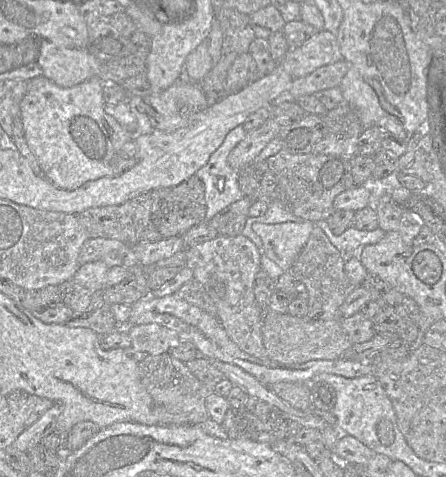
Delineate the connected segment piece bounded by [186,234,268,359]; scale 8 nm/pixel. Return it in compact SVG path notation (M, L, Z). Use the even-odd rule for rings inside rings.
M243 234L234 237L218 236L215 239L186 248L186 267L193 271L193 279L202 284L217 307L217 318L228 336L237 346L259 359L268 355L263 343L262 325L264 311L258 305L254 284L262 270L262 252Z

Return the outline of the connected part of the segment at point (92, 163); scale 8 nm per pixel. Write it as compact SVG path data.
M43 76L27 81L19 116L25 139L44 177L60 188L74 190L88 181L118 176L137 163L136 130L123 127L105 112L103 87L104 83L99 78L91 78L71 88L60 87Z

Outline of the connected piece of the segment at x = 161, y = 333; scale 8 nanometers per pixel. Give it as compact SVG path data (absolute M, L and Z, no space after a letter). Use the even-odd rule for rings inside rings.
M155 323L133 325L128 335L134 350L153 356L169 353L182 342L175 331Z

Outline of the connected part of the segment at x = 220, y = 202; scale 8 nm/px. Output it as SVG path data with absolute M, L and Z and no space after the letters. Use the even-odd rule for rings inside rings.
M242 125L232 129L221 146L210 156L206 165L196 172L205 186L206 218L209 221L219 212L244 198L239 188L239 171L228 164L230 152L241 142L247 132Z

